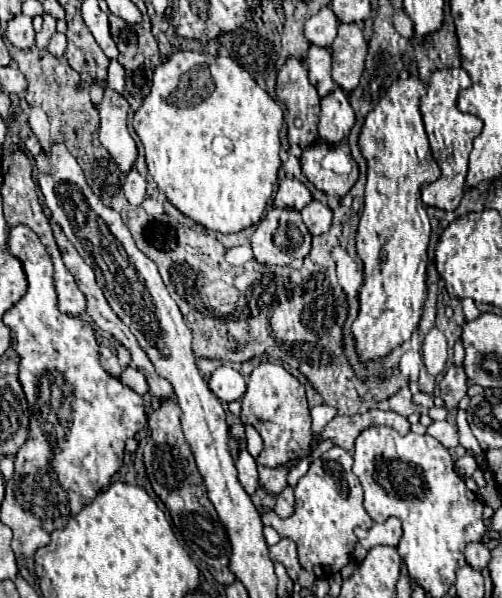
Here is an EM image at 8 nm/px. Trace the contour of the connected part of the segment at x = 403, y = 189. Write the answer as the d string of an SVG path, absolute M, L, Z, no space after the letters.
M419 75L397 79L367 113L359 135L359 149L367 161L365 205L357 229L357 253L363 261L365 283L359 295L359 315L353 335L361 361L385 357L417 329L427 295L425 267L431 225L421 201L421 189L441 177L425 135L419 97L423 91Z

